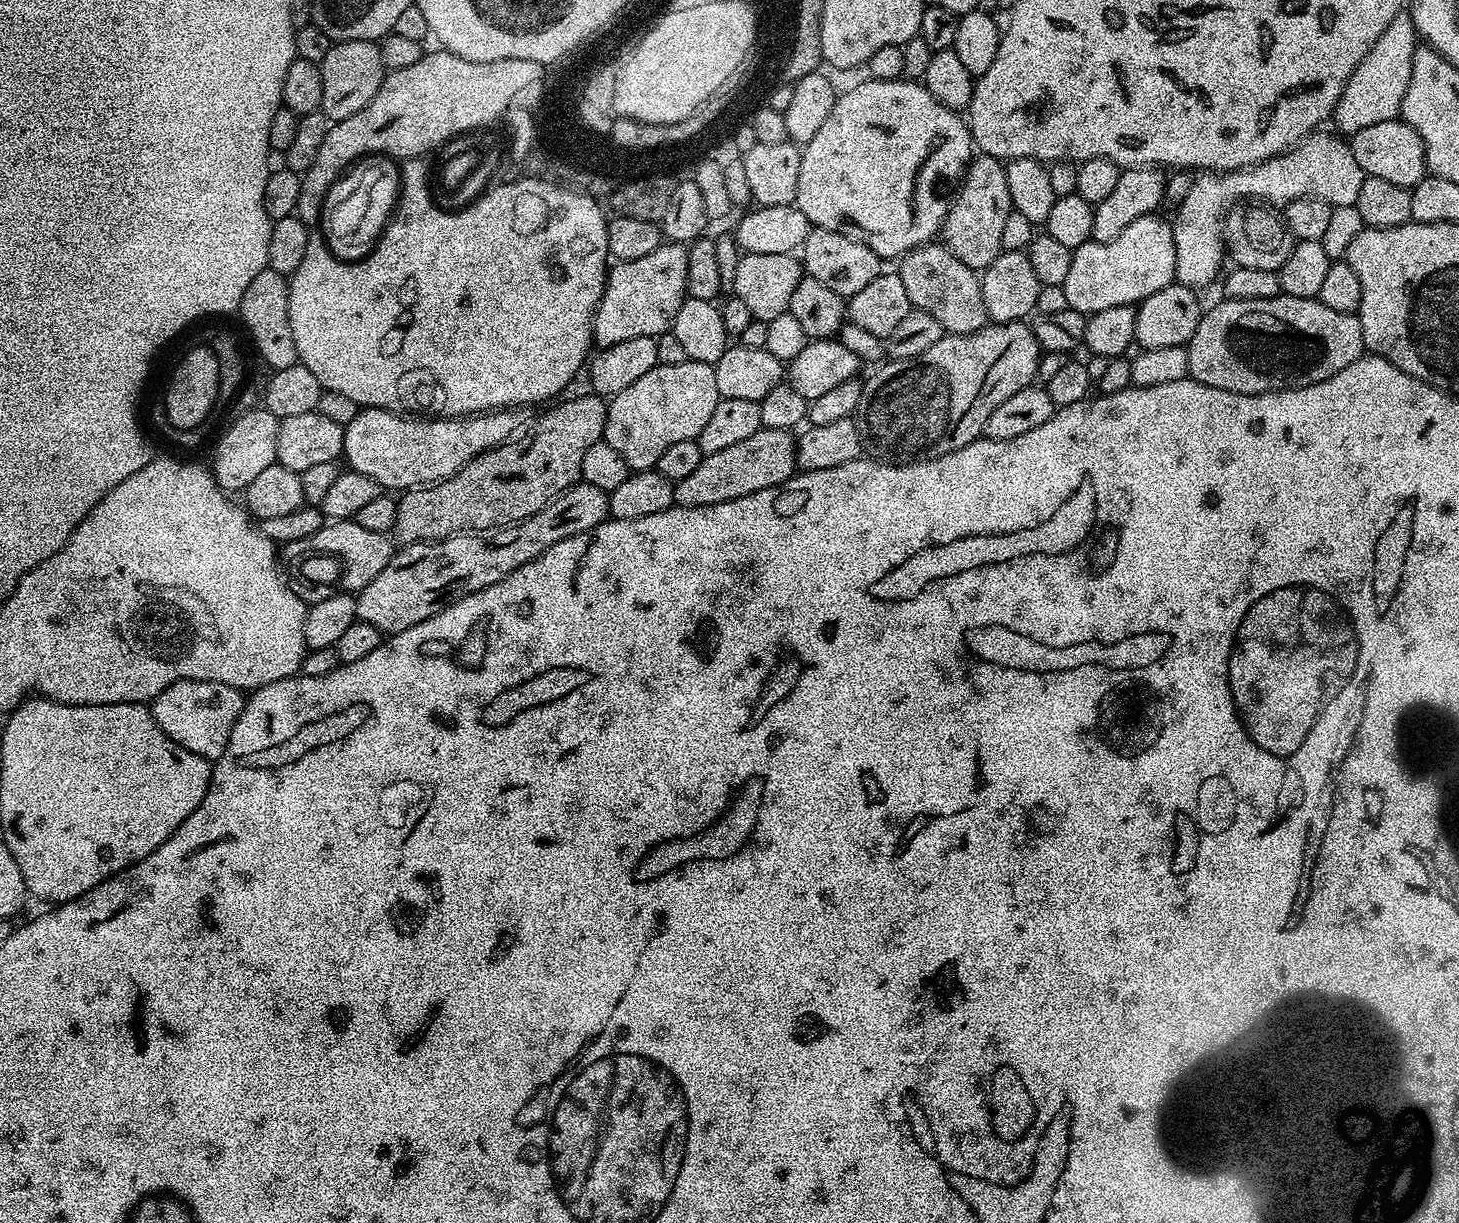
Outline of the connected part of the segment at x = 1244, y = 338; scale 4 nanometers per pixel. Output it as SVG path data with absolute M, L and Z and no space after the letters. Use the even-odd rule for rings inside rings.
M1281 294L1274 298L1262 298L1261 300L1230 300L1224 298L1221 301L1221 304L1214 305L1209 312L1207 309L1201 315L1198 330L1194 330L1194 334L1189 338L1186 345L1188 350L1188 376L1206 386L1214 386L1218 390L1237 392L1247 396L1262 394L1263 392L1285 392L1288 388L1301 388L1302 386L1310 386L1314 382L1322 382L1326 378L1338 374L1338 370L1346 370L1346 366L1350 366L1350 362L1354 362L1365 355L1366 349L1362 338L1359 315L1342 314L1338 310L1330 310L1330 306L1326 306L1319 298L1294 298Z

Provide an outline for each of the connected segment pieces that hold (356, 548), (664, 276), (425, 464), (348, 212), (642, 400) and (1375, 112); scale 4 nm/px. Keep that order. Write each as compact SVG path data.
M353 519L328 522L318 530L318 534L283 545L282 571L294 594L309 605L337 595L336 580L332 577L336 564L340 567L340 584L344 587L341 589L348 594L358 594L392 561L394 547L391 543L393 541L387 535L366 530Z
M661 242L656 250L634 261L616 262L608 269L608 279L604 282L604 293L592 318L592 335L601 349L625 342L630 338L659 337L669 331L675 322L675 316L686 299L686 262L688 250L683 244Z
M384 408L359 409L344 429L344 460L349 469L374 478L381 489L404 492L453 476L466 462L496 445L493 413L467 417L421 418Z
M387 156L358 160L328 192L321 208L320 232L335 257L352 263L375 248L399 197L399 165Z
M689 359L677 365L658 363L642 375L642 378L638 378L636 382L607 401L608 417L602 440L622 454L629 470L647 472L655 469L658 458L662 458L662 453L670 446L674 446L674 442L696 440L702 434L706 422L710 421L710 416L720 400L718 382L714 382L713 365Z
M1411 15L1395 16L1378 38L1378 42L1374 42L1370 54L1362 58L1336 102L1334 121L1341 128L1341 133L1351 134L1364 126L1399 117L1406 86L1410 86L1410 70L1417 47L1418 37Z

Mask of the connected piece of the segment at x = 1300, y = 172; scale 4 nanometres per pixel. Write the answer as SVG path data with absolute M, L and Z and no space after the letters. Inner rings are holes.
M1324 131L1313 132L1281 156L1264 160L1253 168L1239 168L1237 172L1221 173L1204 170L1195 177L1186 198L1175 205L1176 217L1171 217L1170 220L1176 259L1175 283L1201 290L1216 275L1221 275L1220 263L1226 260L1222 221L1225 212L1241 198L1255 198L1268 206L1286 206L1298 198L1313 196L1322 198L1322 202L1332 205L1333 208L1355 205L1365 174L1351 153L1349 141Z

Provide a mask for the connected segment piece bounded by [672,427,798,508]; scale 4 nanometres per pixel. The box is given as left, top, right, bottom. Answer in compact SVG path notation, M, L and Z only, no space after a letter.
M761 427L742 442L705 455L704 460L698 462L698 470L694 470L694 474L675 481L673 501L681 508L714 506L718 502L730 502L746 494L783 484L792 479L798 468L796 442L797 437L789 430Z

